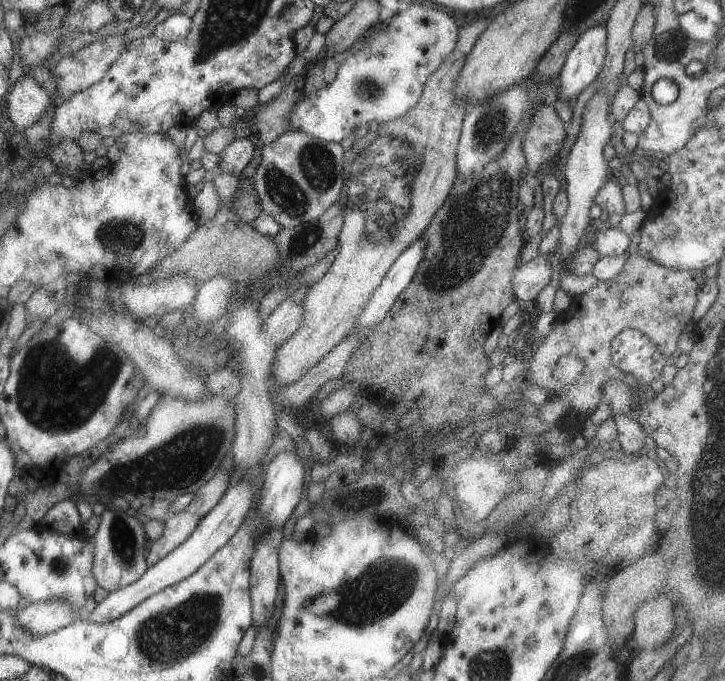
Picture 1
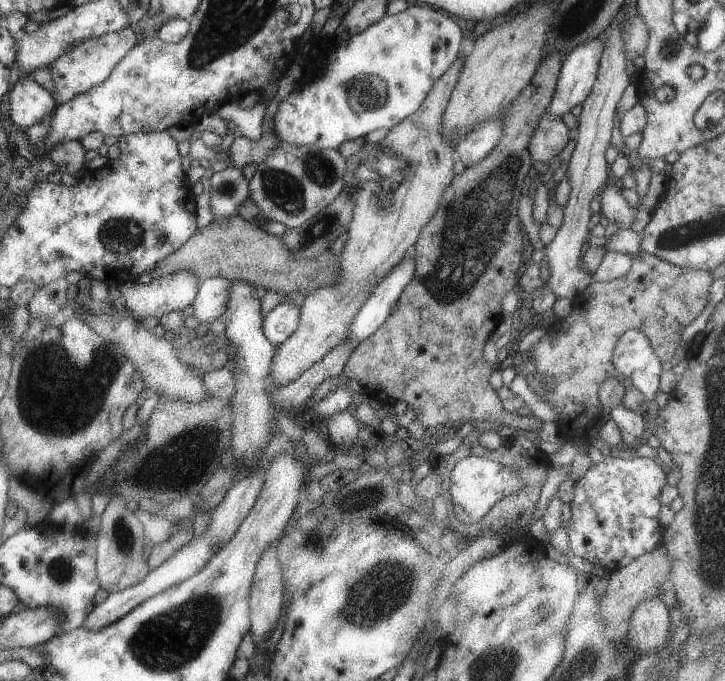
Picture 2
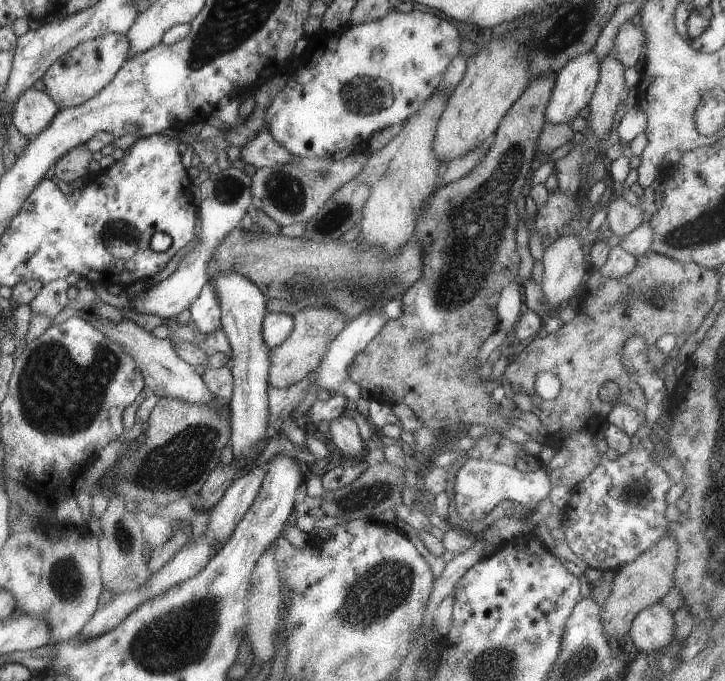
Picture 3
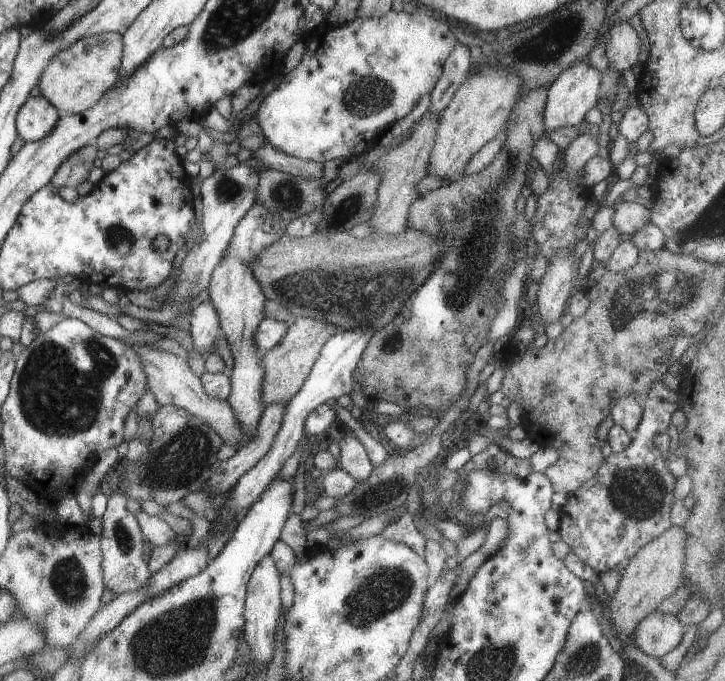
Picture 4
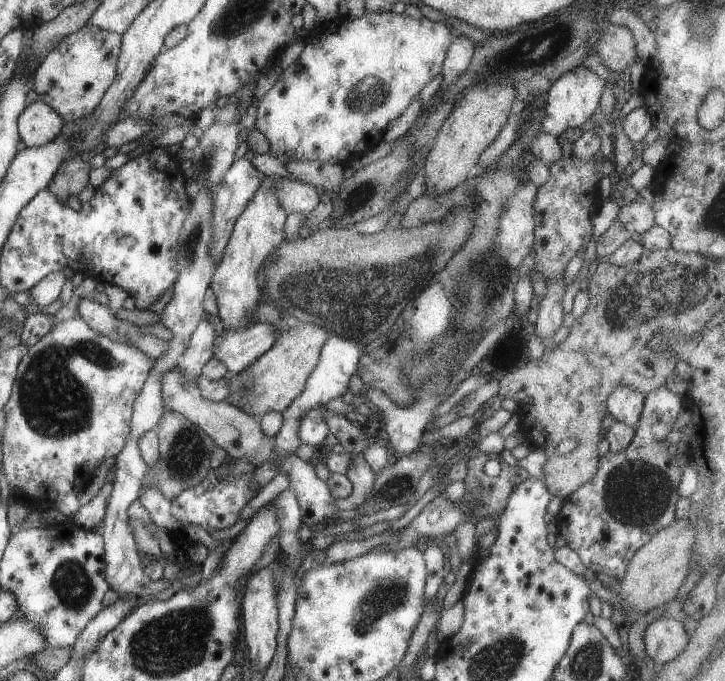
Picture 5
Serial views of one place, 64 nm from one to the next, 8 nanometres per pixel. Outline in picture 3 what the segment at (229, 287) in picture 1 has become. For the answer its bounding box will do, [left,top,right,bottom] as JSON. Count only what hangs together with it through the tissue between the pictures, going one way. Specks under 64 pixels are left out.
[188,282,221,340]

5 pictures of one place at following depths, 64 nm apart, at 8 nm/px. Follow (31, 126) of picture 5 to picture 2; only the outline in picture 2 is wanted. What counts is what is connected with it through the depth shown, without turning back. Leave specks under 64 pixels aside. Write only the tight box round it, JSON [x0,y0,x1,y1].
[8,78,56,130]

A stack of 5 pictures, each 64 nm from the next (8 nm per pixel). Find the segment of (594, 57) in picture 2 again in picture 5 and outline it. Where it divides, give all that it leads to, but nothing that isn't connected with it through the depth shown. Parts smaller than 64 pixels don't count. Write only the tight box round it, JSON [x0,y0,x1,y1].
[540,65,604,138]

